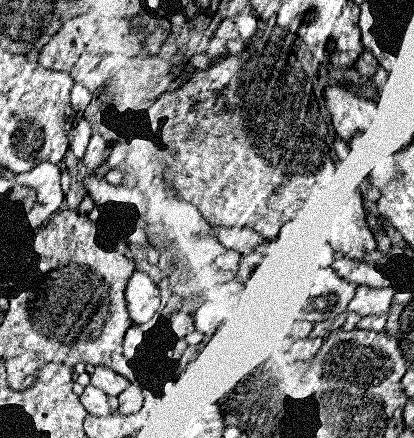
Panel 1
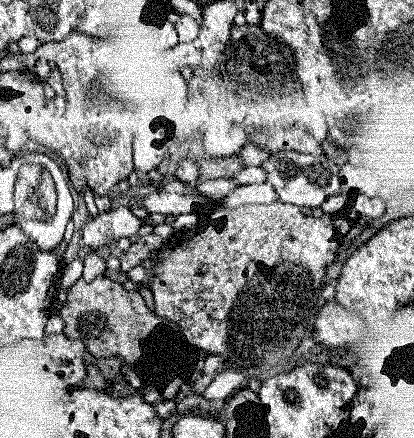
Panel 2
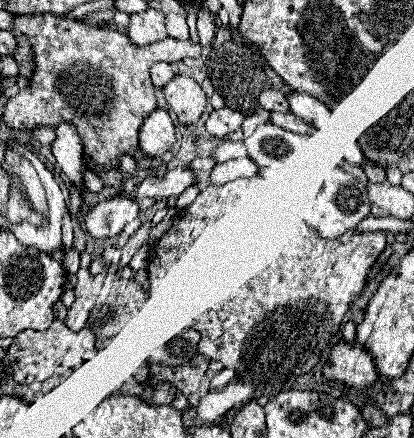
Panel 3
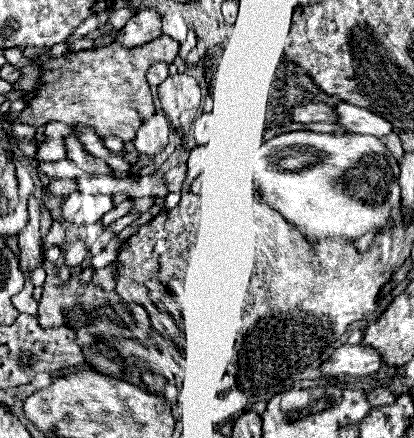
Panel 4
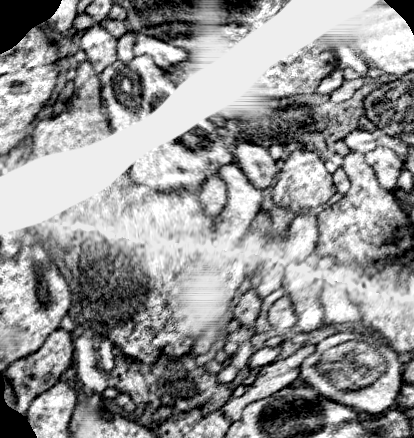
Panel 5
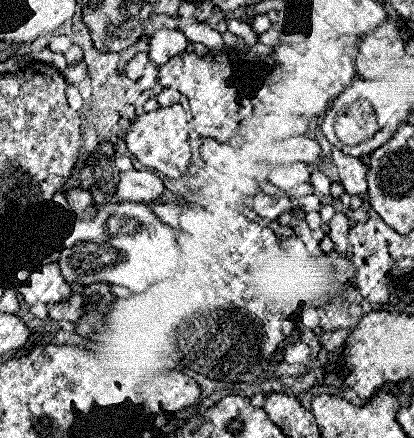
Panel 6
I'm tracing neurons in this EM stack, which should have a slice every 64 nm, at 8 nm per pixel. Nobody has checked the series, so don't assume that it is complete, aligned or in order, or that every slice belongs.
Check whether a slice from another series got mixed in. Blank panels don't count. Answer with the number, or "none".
none

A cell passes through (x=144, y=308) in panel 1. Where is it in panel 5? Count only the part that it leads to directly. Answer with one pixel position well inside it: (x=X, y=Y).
(x=302, y=238)

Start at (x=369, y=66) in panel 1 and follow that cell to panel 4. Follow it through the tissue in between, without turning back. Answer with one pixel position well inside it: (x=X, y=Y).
(x=378, y=397)

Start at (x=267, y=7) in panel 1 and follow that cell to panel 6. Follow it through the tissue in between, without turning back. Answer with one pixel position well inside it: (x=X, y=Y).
(x=297, y=421)

